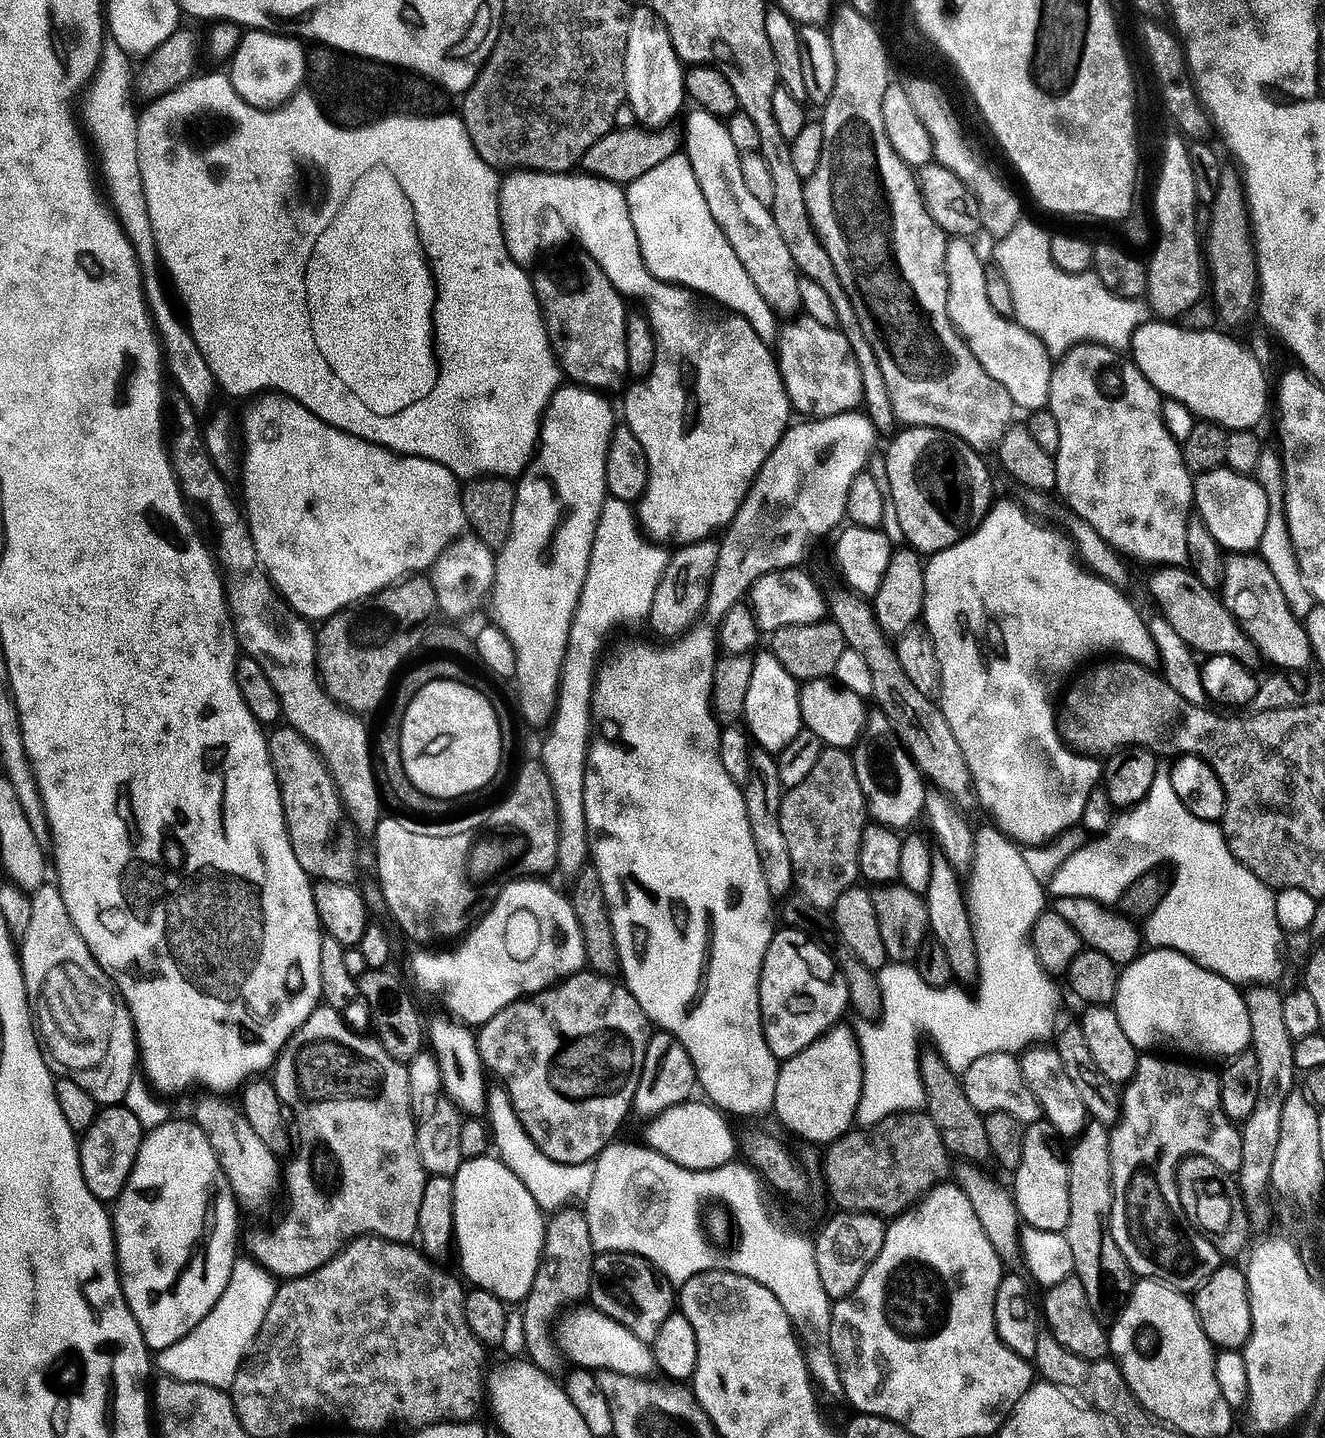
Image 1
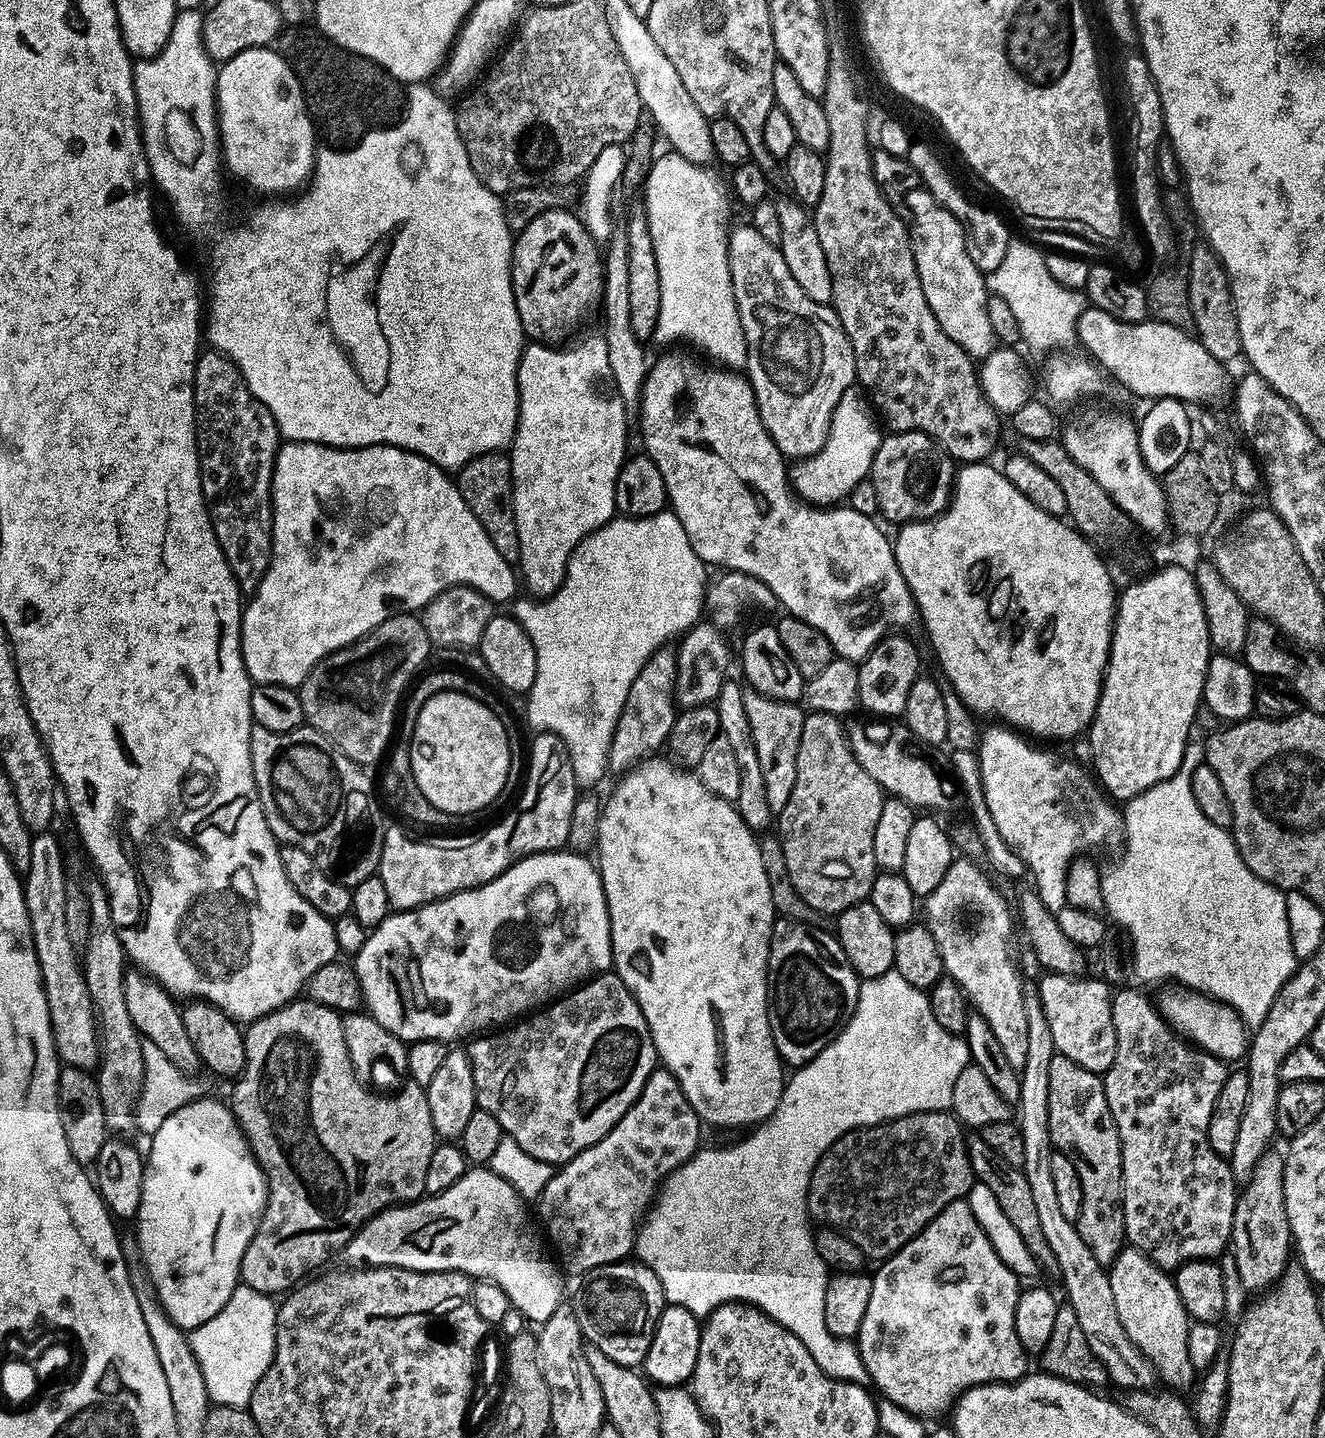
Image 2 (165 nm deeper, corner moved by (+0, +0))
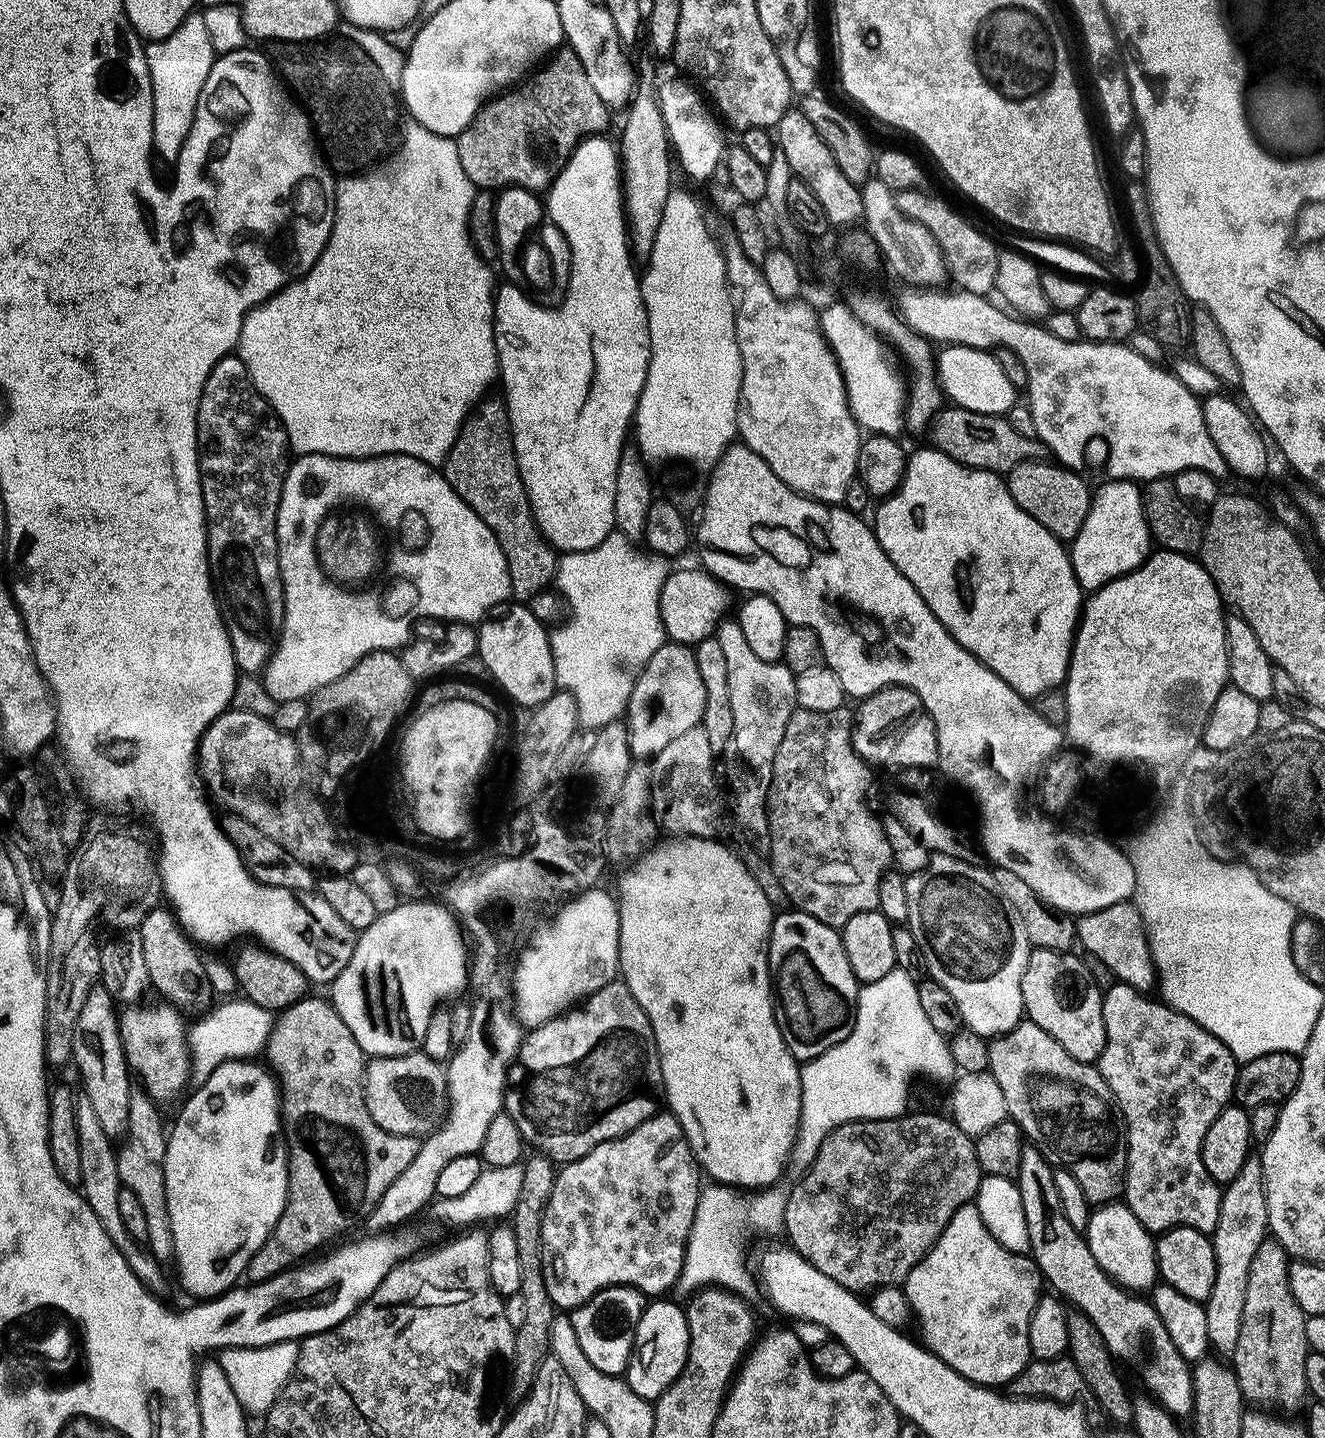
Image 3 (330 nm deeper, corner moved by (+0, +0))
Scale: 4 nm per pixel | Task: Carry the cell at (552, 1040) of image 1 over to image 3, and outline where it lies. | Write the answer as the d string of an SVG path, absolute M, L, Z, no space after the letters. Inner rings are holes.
M613 982L608 984L602 990L598 990L579 1006L567 1011L557 1020L546 1022L540 1028L531 1029L525 1035L524 1043L519 1052L518 1069L520 1073L515 1073L514 1083L507 1089L507 1096L504 1098L504 1108L506 1113L517 1124L521 1132L521 1138L524 1139L525 1145L536 1147L537 1153L543 1154L557 1166L573 1164L586 1154L590 1154L598 1146L602 1146L607 1140L621 1140L628 1136L638 1126L642 1126L650 1118L654 1118L661 1111L662 1101L665 1099L664 1079L662 1078L662 1062L660 1061L660 1051L654 1038L654 1030L650 1026L650 1018L642 1006L638 1006L638 998L630 994L627 984L623 982Z

